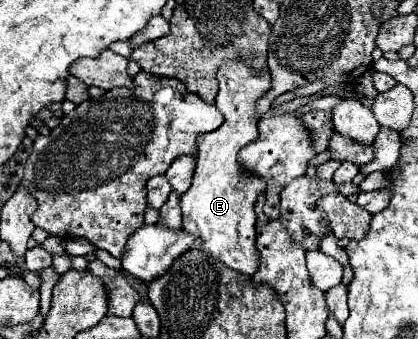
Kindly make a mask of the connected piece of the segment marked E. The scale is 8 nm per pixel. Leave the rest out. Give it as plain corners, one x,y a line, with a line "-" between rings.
230,61
222,65
216,75
220,83
216,107
224,113
224,123
216,131
200,135
194,179
190,189
180,197
184,217
182,229
202,239
202,249
206,253
220,259
230,269
252,277
258,267
254,203
266,185
262,177
248,173
238,163
238,151
258,137
258,121
254,119
256,101
272,87
272,79
268,69
256,71
246,61

